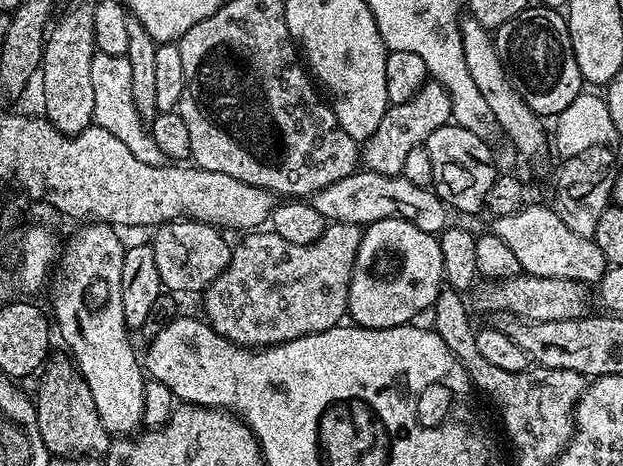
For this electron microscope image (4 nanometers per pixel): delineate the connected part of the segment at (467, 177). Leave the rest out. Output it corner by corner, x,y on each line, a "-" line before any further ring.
448,123
433,131
426,143
433,168
432,188
441,200
461,215
471,217
484,210
489,188
499,176
499,170
491,161
491,151
483,140
480,134
468,128

